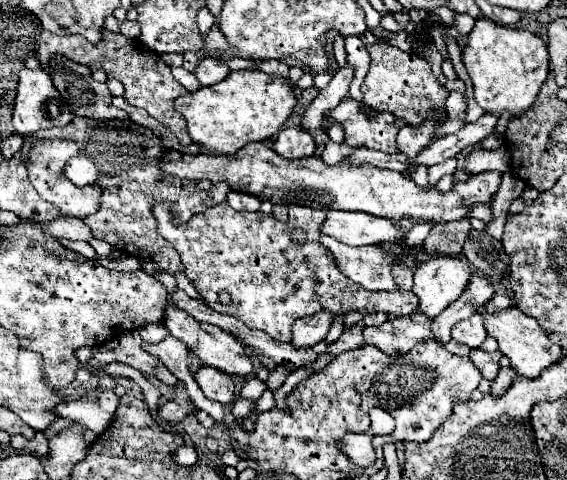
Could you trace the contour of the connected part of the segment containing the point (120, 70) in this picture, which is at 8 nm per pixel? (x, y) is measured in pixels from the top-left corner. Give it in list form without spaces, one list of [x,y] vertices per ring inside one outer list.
[[[42,30],[38,52],[40,52],[40,64],[44,70],[48,70],[48,60],[54,54],[64,54],[72,58],[74,62],[86,64],[90,70],[104,70],[108,78],[116,78],[124,84],[124,98],[128,104],[136,108],[144,108],[152,118],[162,122],[166,128],[170,128],[180,140],[180,144],[192,142],[186,132],[182,116],[172,106],[172,102],[178,96],[188,94],[188,90],[180,82],[174,80],[174,76],[170,74],[170,66],[156,52],[148,50],[140,40],[130,40],[130,38],[124,38],[122,34],[104,30],[102,40],[98,44],[92,44],[82,36],[58,36],[58,34]]]

